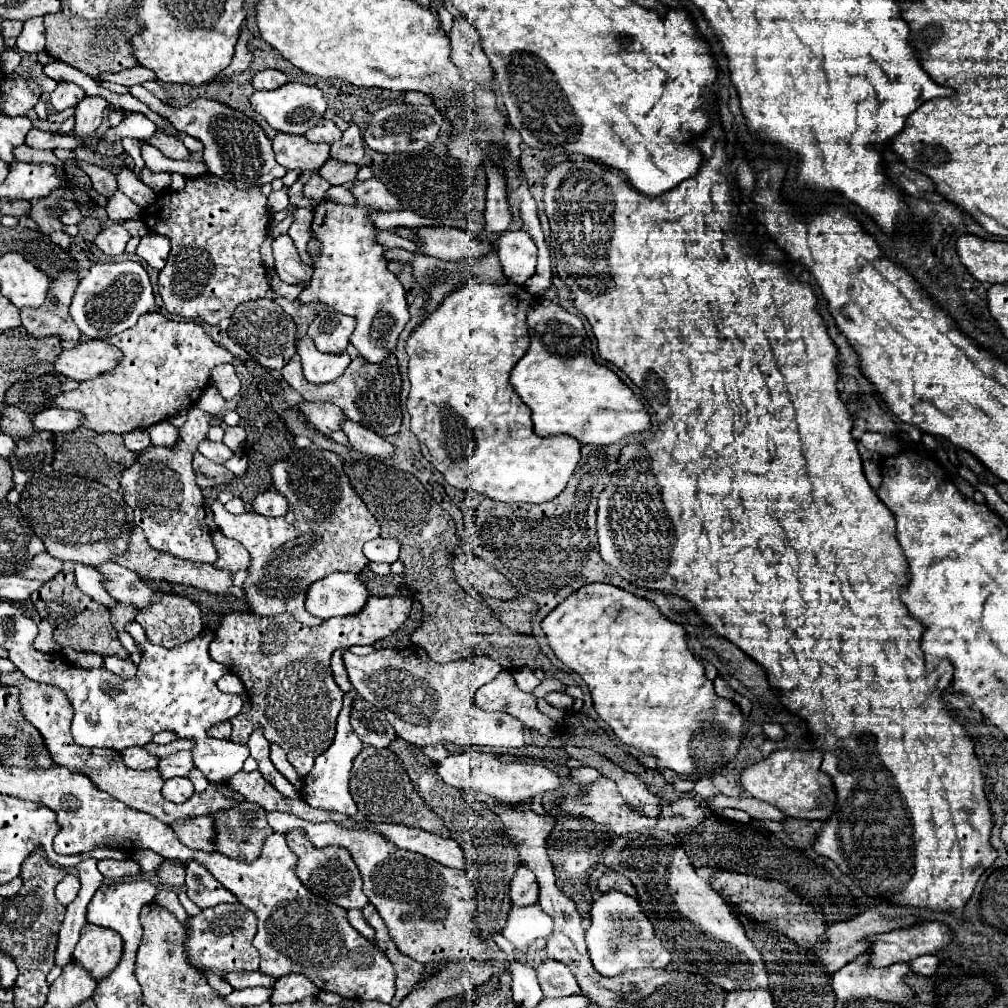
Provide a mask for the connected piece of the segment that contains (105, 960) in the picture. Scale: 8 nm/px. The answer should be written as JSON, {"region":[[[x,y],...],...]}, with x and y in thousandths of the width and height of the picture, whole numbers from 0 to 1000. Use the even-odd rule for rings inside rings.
{"region":[[[85,916],[73,941],[73,955],[89,963],[91,971],[97,975],[97,971],[103,971],[109,963],[113,963],[113,959],[117,959],[119,949],[121,930],[113,922]]]}

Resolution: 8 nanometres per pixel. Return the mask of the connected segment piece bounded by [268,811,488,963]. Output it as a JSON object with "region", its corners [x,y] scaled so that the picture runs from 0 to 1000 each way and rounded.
{"region":[[[270,805],[266,807],[266,818],[280,828],[290,822],[300,822],[313,842],[327,838],[345,842],[357,862],[361,888],[375,902],[395,941],[411,953],[435,955],[440,951],[470,951],[484,941],[484,936],[476,936],[474,922],[470,918],[472,892],[462,864],[440,860],[409,844],[399,844],[381,828],[357,816],[353,820],[339,820],[331,814],[312,818],[296,813],[294,809]]]}

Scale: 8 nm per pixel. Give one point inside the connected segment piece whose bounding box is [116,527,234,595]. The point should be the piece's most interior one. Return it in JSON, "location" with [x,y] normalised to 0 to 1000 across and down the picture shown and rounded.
{"location":[140,554]}

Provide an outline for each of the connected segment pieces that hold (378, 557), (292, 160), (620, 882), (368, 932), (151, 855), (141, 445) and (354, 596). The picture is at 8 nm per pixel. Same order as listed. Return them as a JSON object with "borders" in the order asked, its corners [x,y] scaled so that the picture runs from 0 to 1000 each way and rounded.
{"borders":[[[[375,533],[375,535],[365,537],[361,541],[361,551],[367,557],[373,557],[373,559],[391,559],[391,557],[395,557],[395,547],[397,547],[397,541],[391,535]]],[[[278,130],[274,132],[270,146],[274,160],[284,168],[315,168],[327,156],[327,146],[323,142],[308,142],[304,136],[280,134]]],[[[605,862],[593,872],[593,882],[595,882],[597,886],[599,886],[599,884],[605,884],[605,882],[611,882],[611,884],[617,884],[617,886],[621,886],[621,888],[631,890],[629,878],[627,878],[621,870],[617,870],[617,868],[613,868],[611,864],[605,864]]],[[[347,902],[347,904],[345,904],[345,914],[347,914],[347,918],[349,918],[353,924],[357,924],[365,934],[371,936],[371,922],[363,916],[359,904],[355,904],[355,902]]],[[[147,842],[135,844],[135,846],[133,846],[133,852],[135,852],[137,858],[141,860],[141,864],[155,864],[155,862],[163,856],[161,848],[157,848],[157,846],[153,846],[153,844],[147,844]]],[[[131,428],[131,430],[125,430],[121,434],[123,434],[123,441],[129,447],[145,447],[149,443],[147,428]]],[[[329,568],[308,580],[304,604],[317,614],[343,612],[359,606],[365,592],[367,588],[357,568]]]]}

